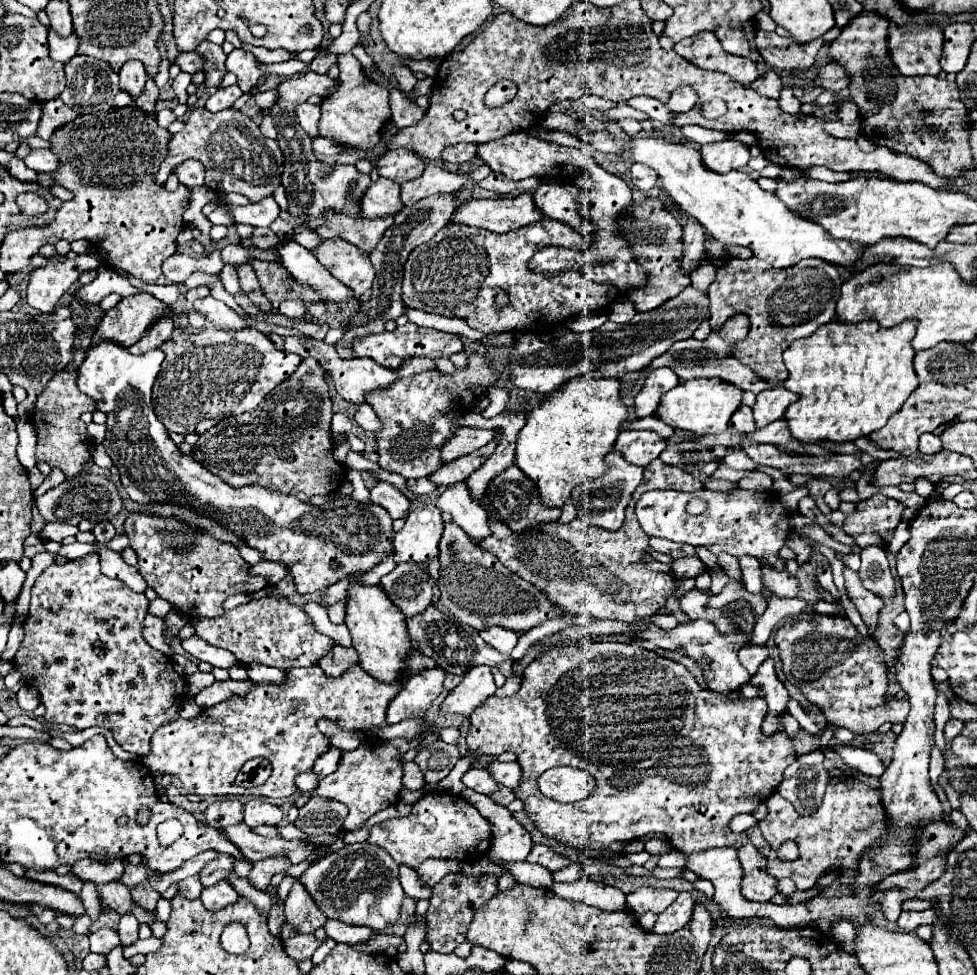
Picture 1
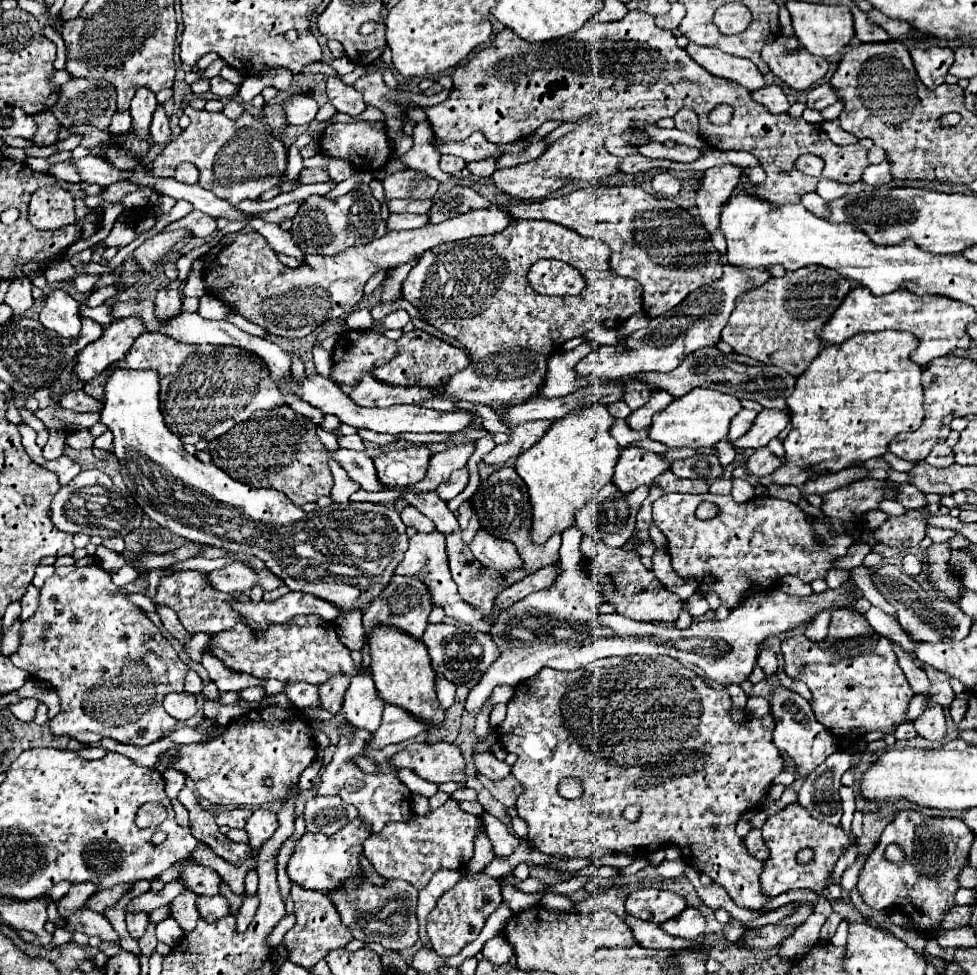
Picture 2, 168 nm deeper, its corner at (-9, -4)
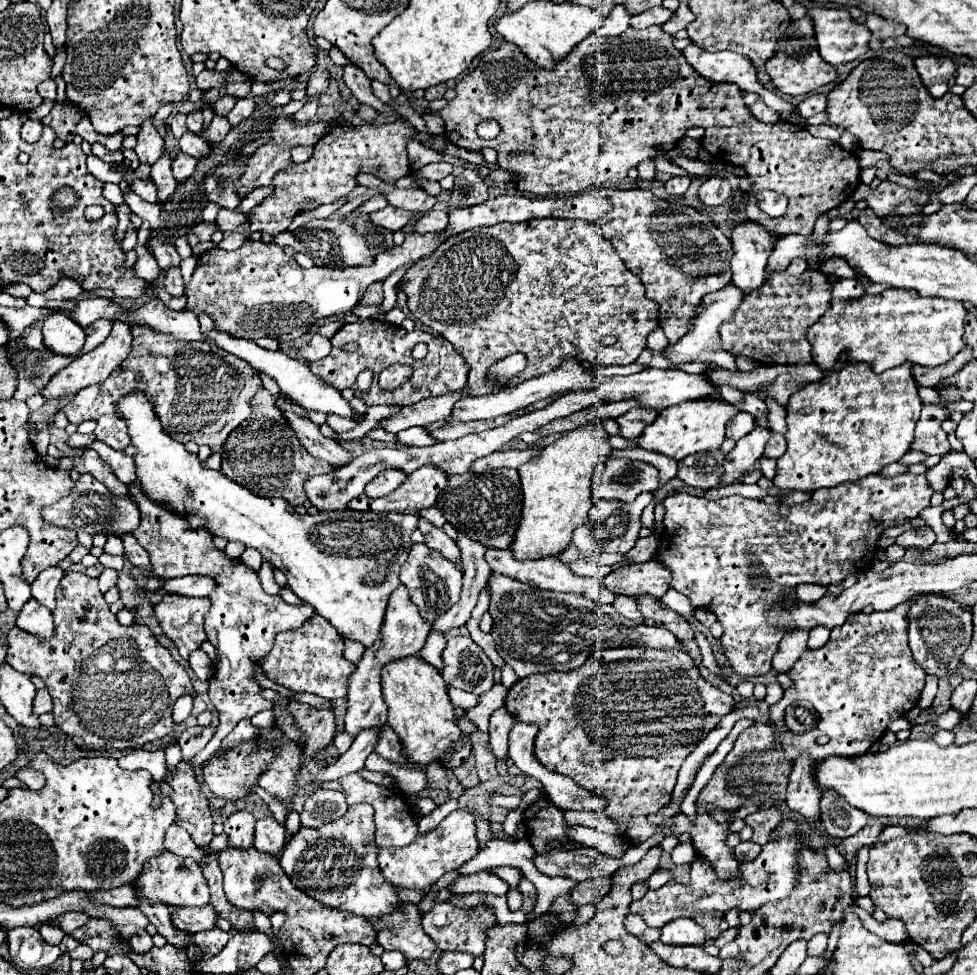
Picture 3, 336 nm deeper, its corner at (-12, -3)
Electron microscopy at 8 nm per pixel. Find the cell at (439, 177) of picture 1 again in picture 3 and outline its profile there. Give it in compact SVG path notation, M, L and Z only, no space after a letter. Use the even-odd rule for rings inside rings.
M387 205L385 209L379 209L379 211L375 211L375 213L371 213L373 225L385 227L385 229L389 229L389 231L401 229L401 227L405 227L407 223L411 223L413 219L415 219L415 213L413 213L413 211L397 209L397 207L391 207L391 205Z

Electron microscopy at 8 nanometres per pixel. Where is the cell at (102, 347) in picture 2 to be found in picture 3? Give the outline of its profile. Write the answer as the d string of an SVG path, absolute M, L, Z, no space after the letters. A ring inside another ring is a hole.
M115 321L113 323L113 329L111 329L111 335L99 345L95 347L93 351L81 355L79 359L71 361L71 365L67 365L63 371L59 371L53 381L49 381L47 389L43 389L43 397L65 397L65 395L75 395L79 393L83 387L87 385L95 385L95 383L101 383L103 379L109 377L109 373L131 353L131 341L133 341L133 335L131 335L131 327L123 321Z

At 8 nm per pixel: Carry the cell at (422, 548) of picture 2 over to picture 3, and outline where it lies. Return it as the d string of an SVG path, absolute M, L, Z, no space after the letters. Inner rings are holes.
M415 543L409 551L405 565L401 567L401 583L409 589L411 601L415 601L415 605L419 607L421 617L425 621L433 623L435 617L443 615L447 609L451 609L451 605L455 605L459 601L463 573L435 549L429 549L425 543Z

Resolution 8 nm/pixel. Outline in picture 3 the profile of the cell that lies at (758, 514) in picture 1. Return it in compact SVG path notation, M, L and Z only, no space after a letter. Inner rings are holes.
M903 473L897 477L867 475L859 481L843 483L831 489L817 489L813 497L801 505L769 505L759 499L745 499L741 495L721 497L709 501L689 493L673 493L663 501L665 505L665 537L657 549L657 559L663 561L671 573L671 587L691 599L697 609L709 609L723 623L725 655L739 675L763 675L771 669L771 657L777 651L781 637L789 629L771 627L765 623L765 611L781 597L791 595L799 583L839 585L847 573L859 573L871 567L877 551L877 537L883 529L899 521L913 519L929 505L931 485L925 475Z

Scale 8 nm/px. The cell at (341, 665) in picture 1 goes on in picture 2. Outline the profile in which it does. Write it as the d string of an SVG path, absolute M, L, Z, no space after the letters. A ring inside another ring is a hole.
M338 674L338 676L330 678L328 682L324 682L318 688L320 708L328 710L330 714L336 714L342 708L342 700L344 700L344 692L346 692L348 684L350 684L350 680L344 674Z

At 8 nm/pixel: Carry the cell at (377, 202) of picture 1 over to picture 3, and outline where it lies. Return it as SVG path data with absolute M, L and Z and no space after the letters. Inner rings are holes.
M431 209L431 211L427 211L425 215L421 215L421 217L415 221L413 229L415 229L417 233L431 233L431 231L441 231L441 229L445 229L447 223L449 223L449 215L447 215L445 211L435 211L435 209Z

